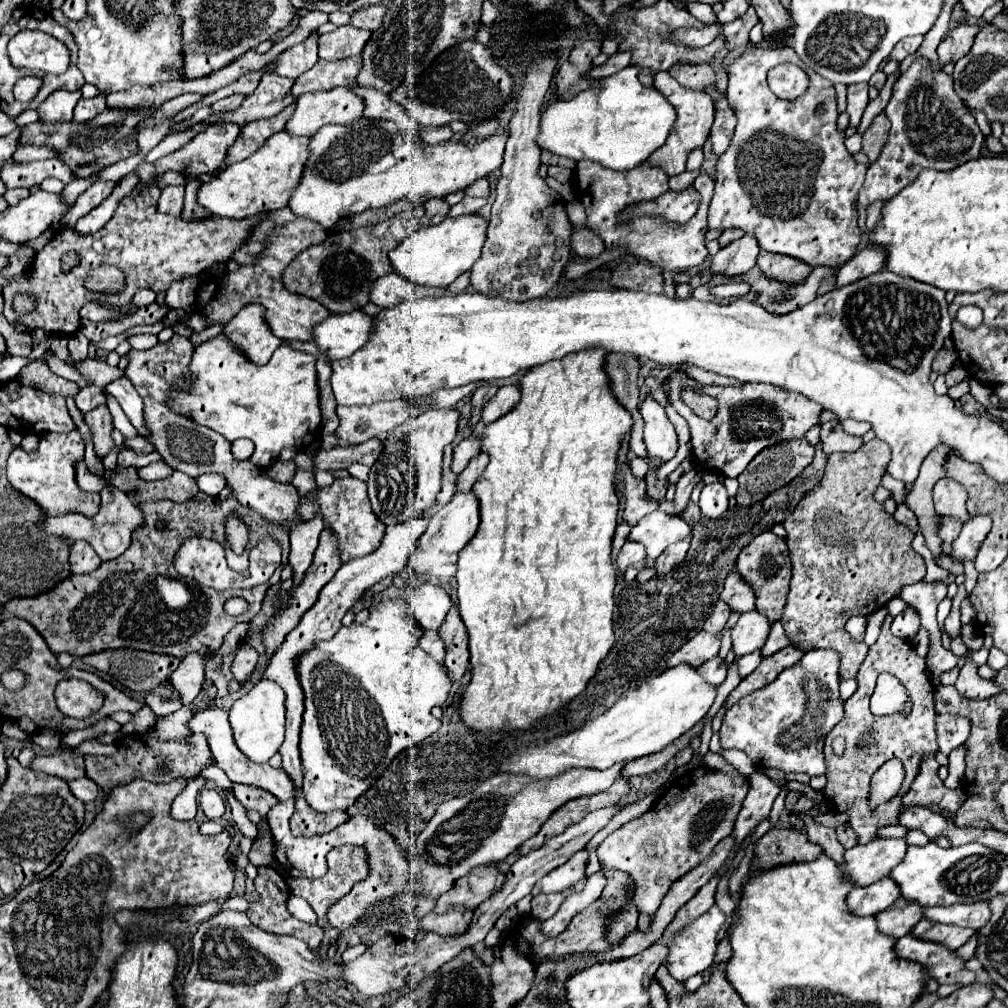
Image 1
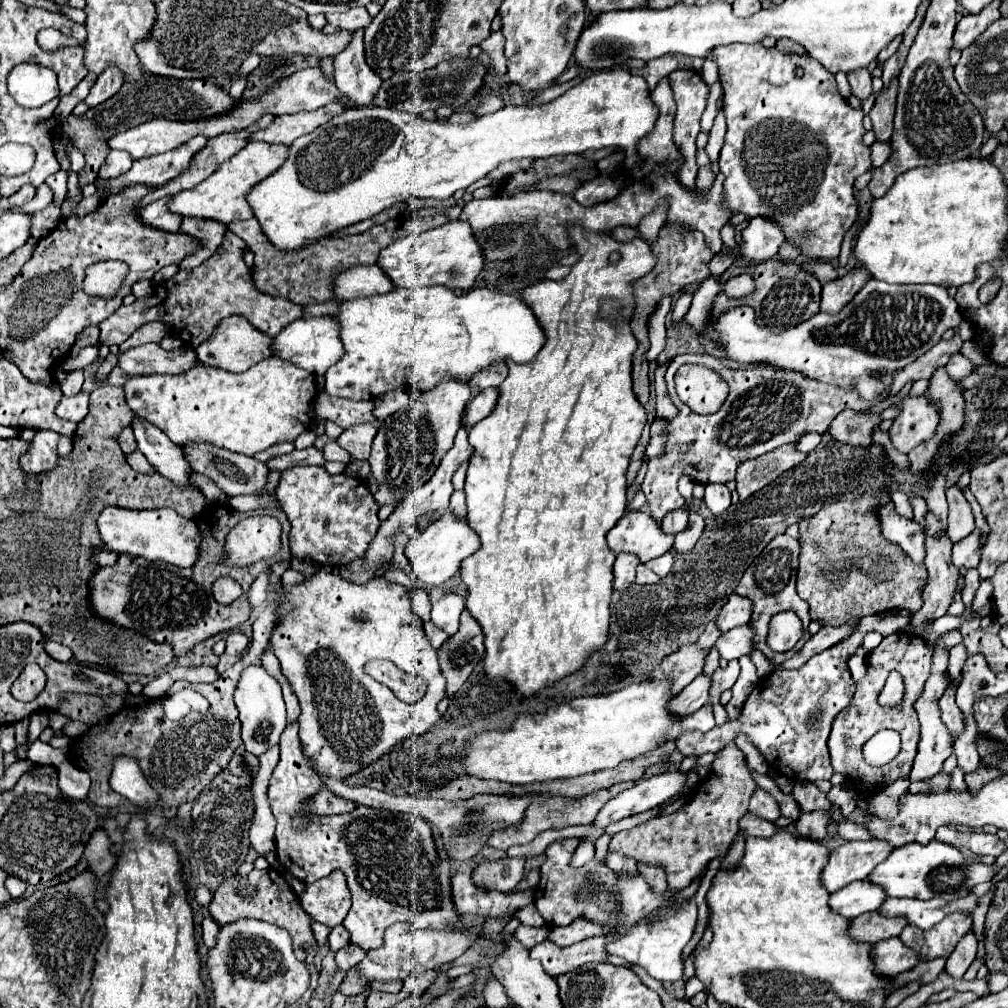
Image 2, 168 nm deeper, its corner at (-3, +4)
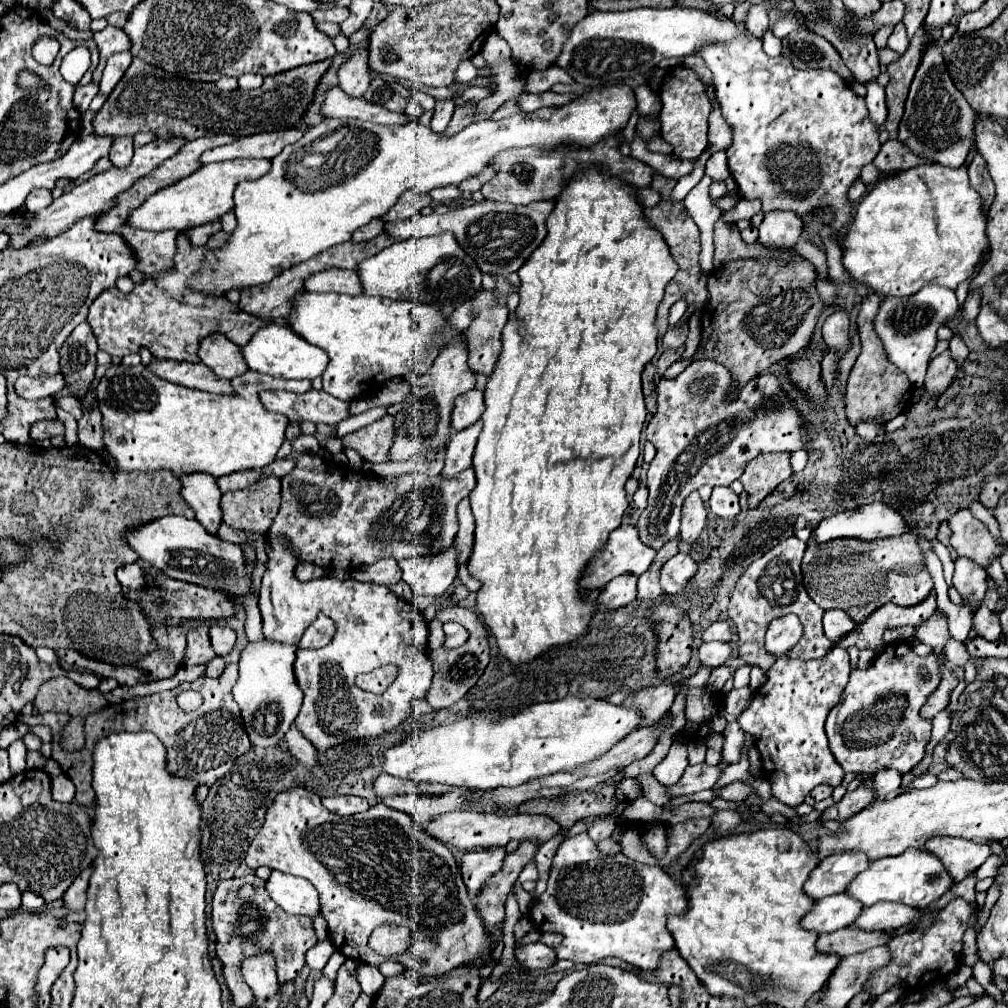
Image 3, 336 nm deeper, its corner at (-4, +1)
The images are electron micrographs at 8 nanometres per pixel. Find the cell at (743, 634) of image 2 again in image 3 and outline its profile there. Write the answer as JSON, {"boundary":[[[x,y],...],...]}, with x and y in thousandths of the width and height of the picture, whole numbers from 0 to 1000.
{"boundary":[[[705,636],[705,638],[697,638],[693,642],[693,650],[691,652],[693,652],[695,660],[701,660],[701,662],[709,664],[709,662],[715,662],[721,656],[721,652],[725,650],[725,646],[727,646],[725,638]]]}

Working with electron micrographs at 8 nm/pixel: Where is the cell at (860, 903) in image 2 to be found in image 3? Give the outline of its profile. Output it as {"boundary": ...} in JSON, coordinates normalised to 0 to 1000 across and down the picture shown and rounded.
{"boundary":[[[838,886],[822,888],[809,894],[805,904],[795,912],[795,920],[813,928],[826,926],[830,922],[842,920],[852,910],[854,902],[856,898]]]}

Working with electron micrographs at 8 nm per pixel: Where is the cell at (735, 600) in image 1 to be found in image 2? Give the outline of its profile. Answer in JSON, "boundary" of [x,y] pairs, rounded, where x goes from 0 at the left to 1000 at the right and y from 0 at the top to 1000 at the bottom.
{"boundary":[[[726,589],[718,599],[718,603],[714,605],[710,619],[716,627],[722,627],[730,621],[742,619],[744,611],[746,611],[746,595],[738,595],[738,591],[734,589]]]}

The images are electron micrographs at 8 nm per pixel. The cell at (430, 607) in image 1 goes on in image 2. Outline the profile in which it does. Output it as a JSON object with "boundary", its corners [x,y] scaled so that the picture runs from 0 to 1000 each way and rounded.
{"boundary":[[[429,583],[427,599],[429,599],[429,619],[448,631],[454,625],[454,613],[460,605],[460,591],[452,587],[442,587],[440,583]]]}

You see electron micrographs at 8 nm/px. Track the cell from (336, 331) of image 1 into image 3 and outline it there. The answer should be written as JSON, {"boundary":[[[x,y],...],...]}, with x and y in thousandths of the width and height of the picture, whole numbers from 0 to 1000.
{"boundary":[[[265,322],[257,326],[251,332],[251,336],[247,336],[247,340],[239,344],[239,350],[249,368],[281,376],[313,376],[322,368],[326,360],[322,348],[318,348],[313,342],[307,342],[303,336],[287,328],[287,324],[283,322]]]}

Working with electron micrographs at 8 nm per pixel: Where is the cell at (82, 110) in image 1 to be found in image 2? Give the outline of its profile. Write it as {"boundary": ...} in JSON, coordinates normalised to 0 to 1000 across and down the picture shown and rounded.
{"boundary":[[[109,65],[109,67],[105,67],[105,69],[97,75],[95,83],[89,87],[89,93],[85,95],[83,101],[87,103],[87,107],[93,107],[93,105],[97,105],[99,101],[111,97],[111,95],[119,89],[121,83],[123,83],[123,79],[121,79],[119,69],[113,67],[113,65]]]}

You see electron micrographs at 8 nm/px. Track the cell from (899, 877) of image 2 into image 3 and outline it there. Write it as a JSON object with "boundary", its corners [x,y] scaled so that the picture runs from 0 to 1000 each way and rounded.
{"boundary":[[[896,844],[894,848],[888,850],[874,850],[870,854],[864,854],[858,864],[854,864],[846,876],[842,876],[840,888],[856,896],[856,900],[864,900],[866,896],[872,894],[888,894],[888,896],[898,896],[902,900],[920,900],[924,894],[932,892],[941,880],[945,878],[945,872],[934,858],[934,854],[920,846],[920,844]]]}

